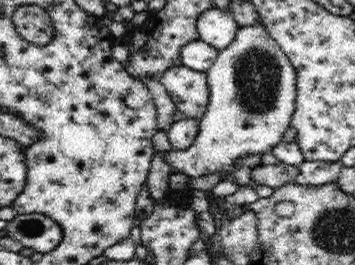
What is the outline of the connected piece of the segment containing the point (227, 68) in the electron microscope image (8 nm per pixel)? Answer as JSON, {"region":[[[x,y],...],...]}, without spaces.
{"region":[[[258,19],[252,25],[240,25],[232,43],[218,52],[216,61],[208,69],[209,103],[203,117],[199,119],[199,133],[187,150],[164,151],[164,162],[172,169],[180,171],[189,178],[235,171],[234,161],[257,153],[268,153],[282,142],[296,108],[297,79],[296,70],[281,47],[272,39],[263,22]]]}

